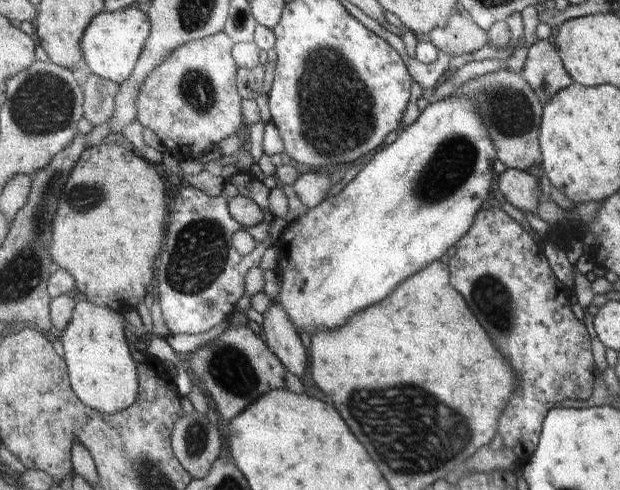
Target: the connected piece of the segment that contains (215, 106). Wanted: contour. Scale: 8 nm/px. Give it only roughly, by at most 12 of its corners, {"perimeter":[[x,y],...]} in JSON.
{"perimeter":[[234,40],[179,47],[138,121],[178,161],[240,131]]}

